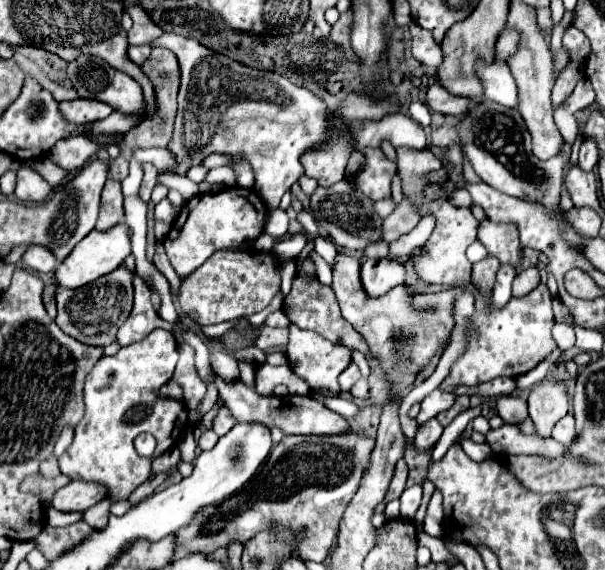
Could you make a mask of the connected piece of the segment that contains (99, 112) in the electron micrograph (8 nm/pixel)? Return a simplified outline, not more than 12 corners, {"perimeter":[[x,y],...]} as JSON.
{"perimeter":[[94,99],[62,101],[68,123],[106,119],[112,107]]}

